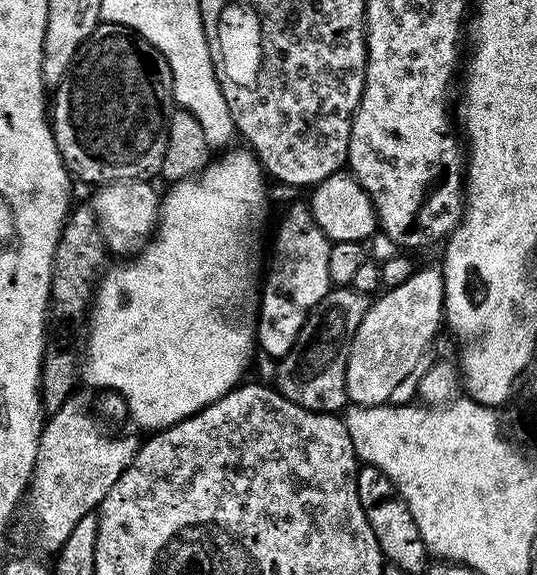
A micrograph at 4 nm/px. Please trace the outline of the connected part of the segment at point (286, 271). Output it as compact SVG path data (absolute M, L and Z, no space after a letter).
M307 204L292 205L285 211L276 229L276 238L273 241L271 238L270 256L262 273L256 343L265 358L279 359L288 354L298 339L300 328L312 313L312 308L328 293L332 285L331 246L332 242L314 221L314 215Z

